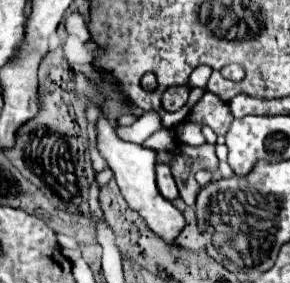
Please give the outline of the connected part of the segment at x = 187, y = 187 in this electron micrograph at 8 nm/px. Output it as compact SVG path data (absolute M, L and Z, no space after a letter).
M205 143L204 147L180 147L176 151L176 159L172 161L172 175L180 189L180 197L188 207L194 207L196 195L200 193L200 185L194 179L194 173L206 169L212 173L212 181L220 179L218 170L219 160L216 155L215 145Z

